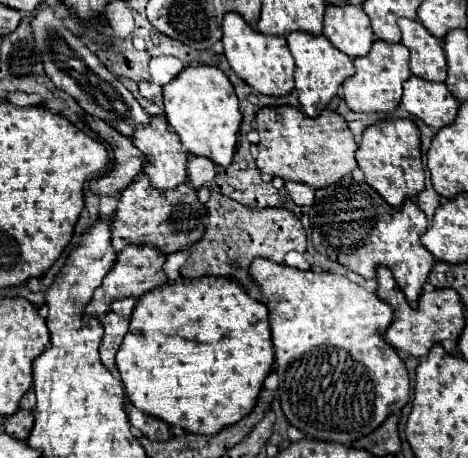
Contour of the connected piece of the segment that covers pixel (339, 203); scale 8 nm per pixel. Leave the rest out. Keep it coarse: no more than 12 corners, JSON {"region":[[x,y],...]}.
{"region":[[351,176],[309,210],[331,260],[393,270],[417,306],[435,256],[425,212]]}

